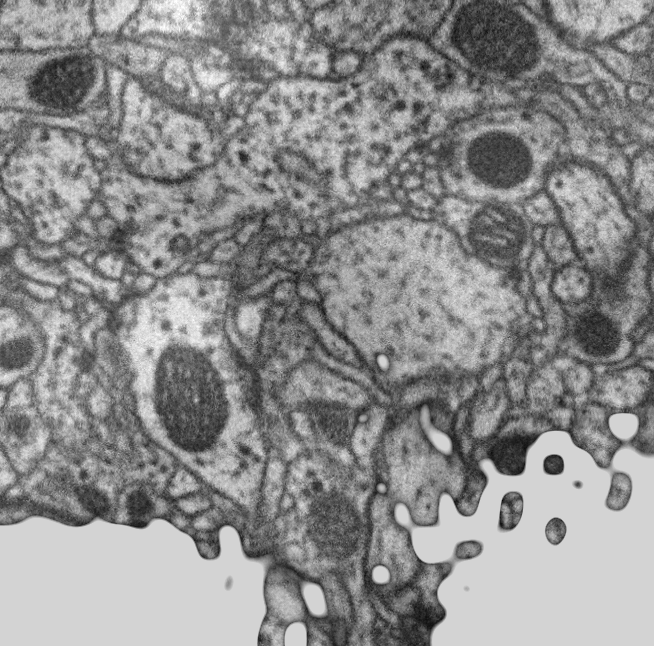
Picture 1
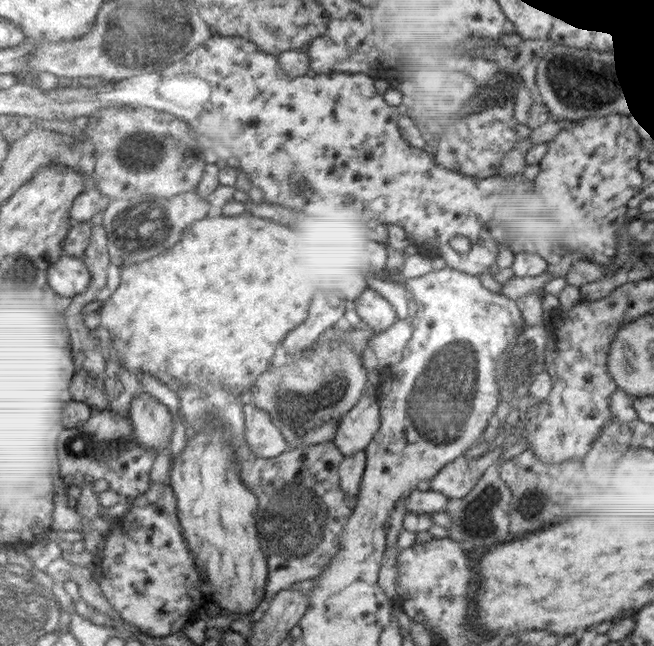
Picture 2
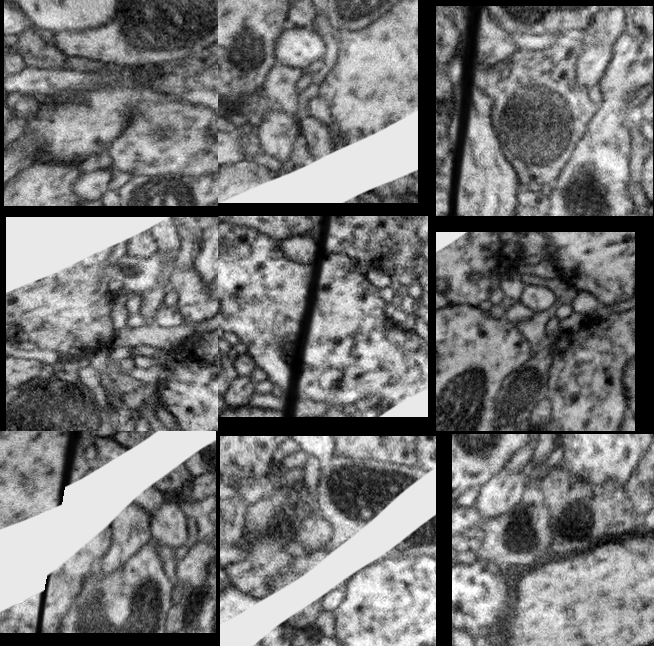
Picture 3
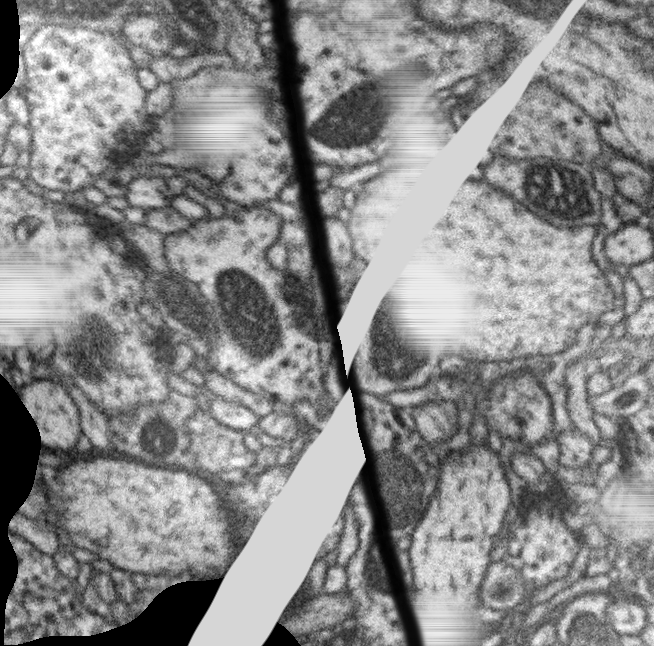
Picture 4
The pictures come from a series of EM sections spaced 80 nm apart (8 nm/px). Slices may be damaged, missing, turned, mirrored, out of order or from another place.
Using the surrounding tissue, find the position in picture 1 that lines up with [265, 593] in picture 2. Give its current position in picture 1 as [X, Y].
[361, 598]

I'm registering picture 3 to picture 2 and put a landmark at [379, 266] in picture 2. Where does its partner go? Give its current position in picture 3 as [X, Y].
[175, 486]

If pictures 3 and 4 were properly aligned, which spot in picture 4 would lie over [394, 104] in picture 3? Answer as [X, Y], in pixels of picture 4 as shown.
[524, 305]

